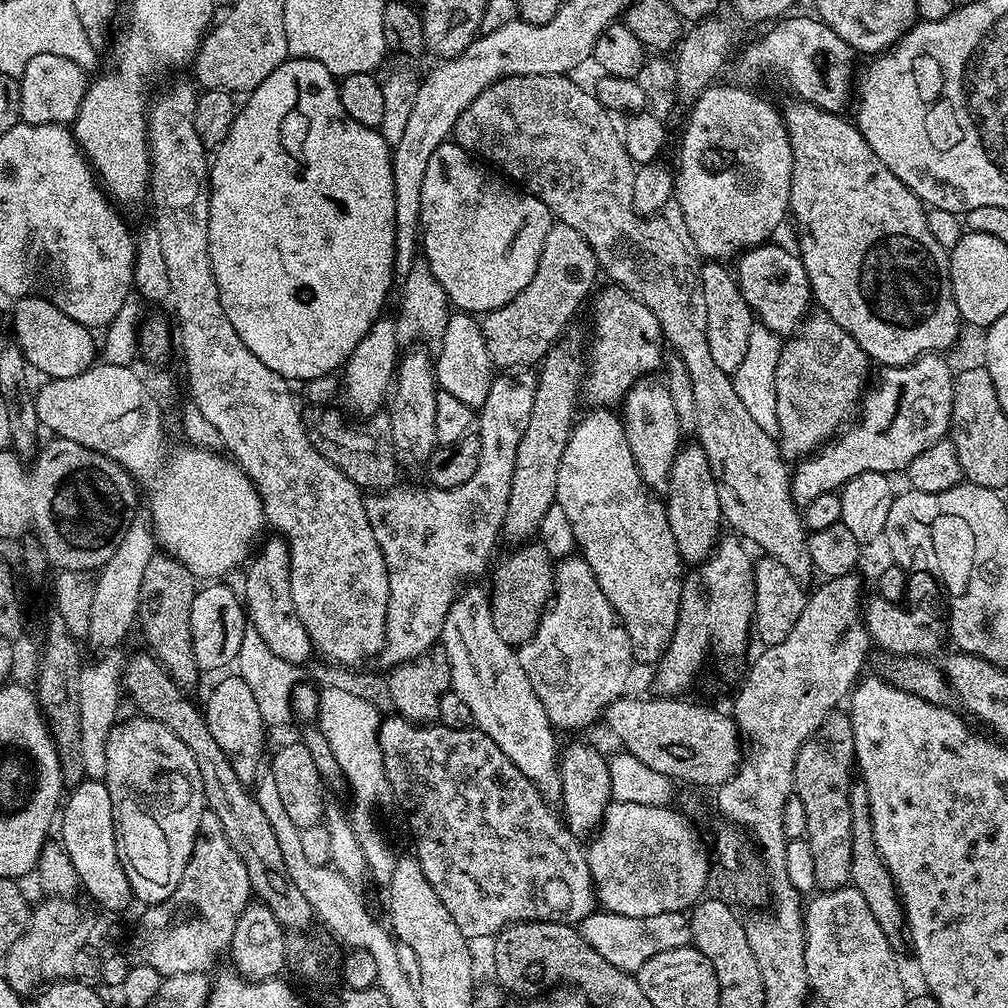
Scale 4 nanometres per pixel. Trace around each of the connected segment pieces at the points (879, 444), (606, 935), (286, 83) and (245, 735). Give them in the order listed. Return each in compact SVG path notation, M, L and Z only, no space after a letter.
M929 354L919 356L917 360L904 364L901 368L884 368L881 371L880 381L877 384L875 381L865 391L855 423L845 427L835 438L821 444L811 456L803 457L791 469L792 499L797 505L806 505L814 498L818 498L818 494L835 492L843 488L846 482L850 482L850 478L858 474L867 472L903 473L910 466L910 462L914 462L914 458L922 454L922 450L934 446L934 442L945 439L952 427L954 368L951 368L944 359L943 355Z
M597 910L580 921L578 927L582 938L586 938L586 942L594 946L594 950L598 950L598 954L602 954L606 962L618 966L618 970L633 974L643 964L650 962L654 954L687 948L692 944L690 922L684 912L654 914L650 918L626 918L626 914Z
M287 59L283 64L278 66L278 70L274 70L274 74L270 74L270 78L266 78L266 82L262 82L254 91L247 93L248 100L239 105L236 117L234 118L234 126L230 126L230 134L226 134L226 142L222 142L222 146L215 149L214 155L210 160L210 234L208 235L208 249L210 250L210 262L214 270L214 282L218 282L218 290L222 298L222 310L226 310L226 318L230 318L230 326L234 326L234 330L238 330L238 338L242 338L242 342L246 342L246 350L250 350L250 354L254 354L254 358L258 358L261 362L266 362L266 366L270 366L270 370L274 370L279 376L284 377L289 382L303 382L310 378L318 378L327 372L335 373L347 361L348 357L358 346L358 342L362 342L362 338L366 338L366 334L370 330L370 326L374 326L374 322L381 319L384 303L388 300L388 291L392 288L392 280L394 281L394 269L396 266L396 251L394 250L394 178L392 177L392 154L390 146L380 136L379 131L375 128L367 128L358 122L354 122L354 118L350 118L346 114L346 110L342 110L342 102L340 101L340 86L337 77L316 60L305 59Z
M232 674L213 686L212 693L208 696L208 705L205 703L202 711L210 726L210 734L214 734L218 746L222 746L222 754L230 758L234 774L238 774L238 778L242 781L255 781L262 771L260 763L263 760L265 763L266 760L266 752L264 756L266 727L262 713L258 710L258 703L254 700L253 691L239 674Z

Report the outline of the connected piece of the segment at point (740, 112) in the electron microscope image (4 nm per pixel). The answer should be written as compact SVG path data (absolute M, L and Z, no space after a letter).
M728 84L722 85L721 88L719 86L707 88L691 105L692 113L688 116L688 125L685 126L684 137L680 140L680 173L678 170L674 176L674 204L680 207L680 216L684 219L685 226L688 227L689 233L687 232L687 235L690 237L691 247L701 257L704 255L704 258L712 262L728 262L728 259L731 261L737 254L743 253L749 248L755 248L757 244L765 243L771 237L768 235L783 220L786 220L790 212L788 199L790 198L790 182L792 181L792 151L781 109L775 108L770 101L755 96L752 93L755 91L749 90L747 87Z

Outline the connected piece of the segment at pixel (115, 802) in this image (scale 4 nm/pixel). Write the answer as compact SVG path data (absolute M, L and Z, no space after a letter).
M133 716L133 720L115 723L106 742L103 781L110 790L112 816L120 816L116 836L124 836L124 852L128 852L132 864L186 864L190 862L192 844L198 834L198 818L206 811L198 762L194 762L194 754L186 750L178 734L166 730L162 722L154 722L149 716Z

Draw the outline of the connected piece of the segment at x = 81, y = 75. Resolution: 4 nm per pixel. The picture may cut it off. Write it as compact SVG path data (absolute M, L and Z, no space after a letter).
M38 54L26 62L26 70L19 76L20 93L20 118L25 124L62 124L71 125L76 119L78 110L82 106L82 98L86 94L90 83L90 76L85 69L80 68L73 60L62 58L58 54Z

